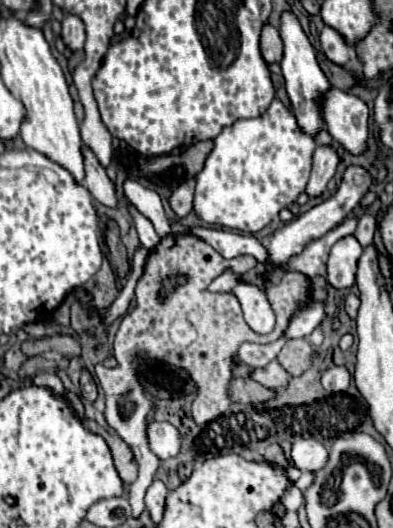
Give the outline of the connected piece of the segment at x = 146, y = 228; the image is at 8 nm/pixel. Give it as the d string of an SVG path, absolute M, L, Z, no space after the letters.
M130 206L130 214L134 220L134 228L140 236L140 242L147 250L154 249L160 242L160 237L156 234L152 222L148 218L144 218L134 206Z

